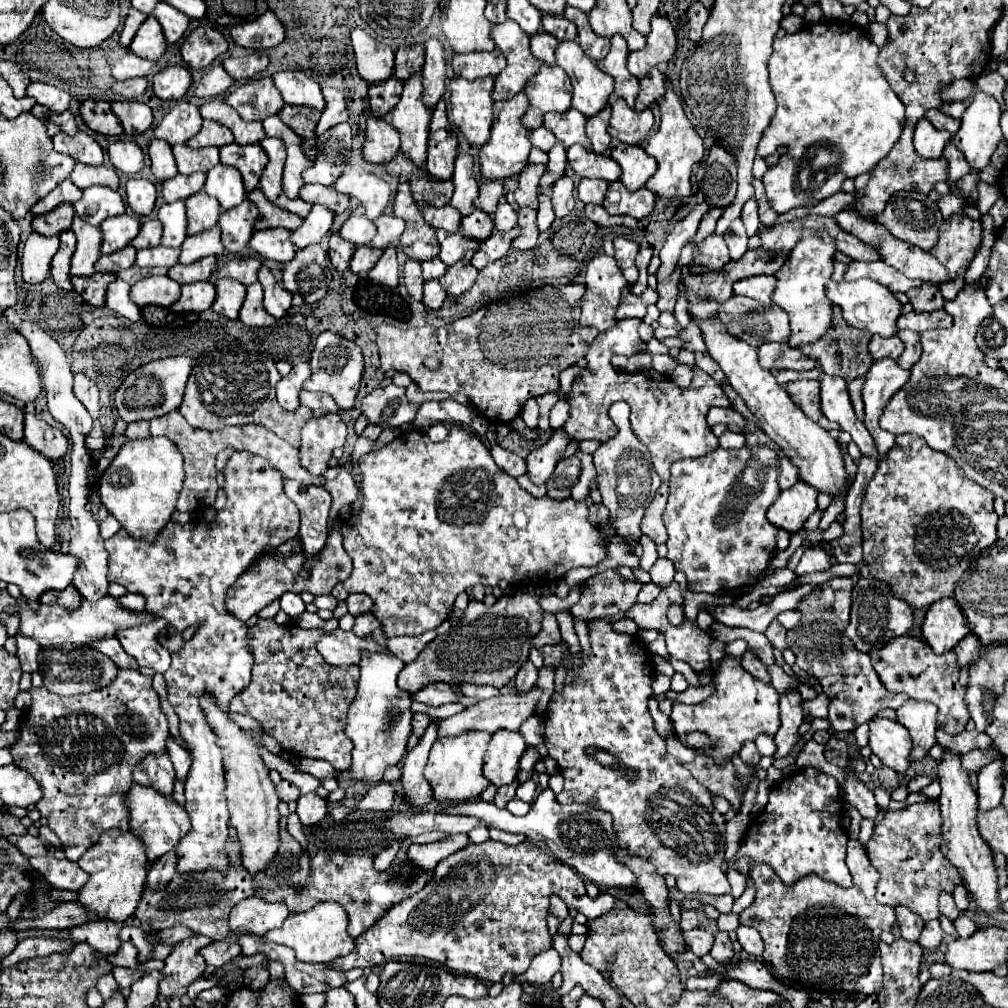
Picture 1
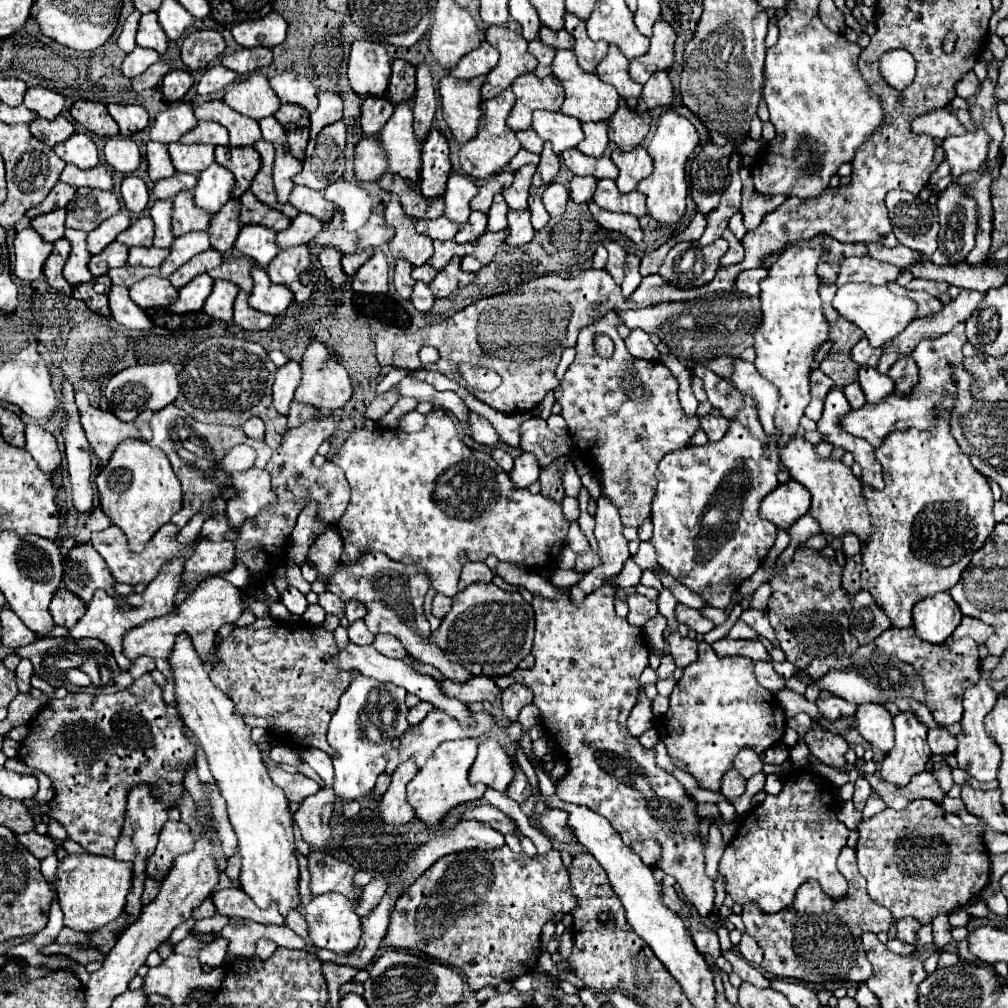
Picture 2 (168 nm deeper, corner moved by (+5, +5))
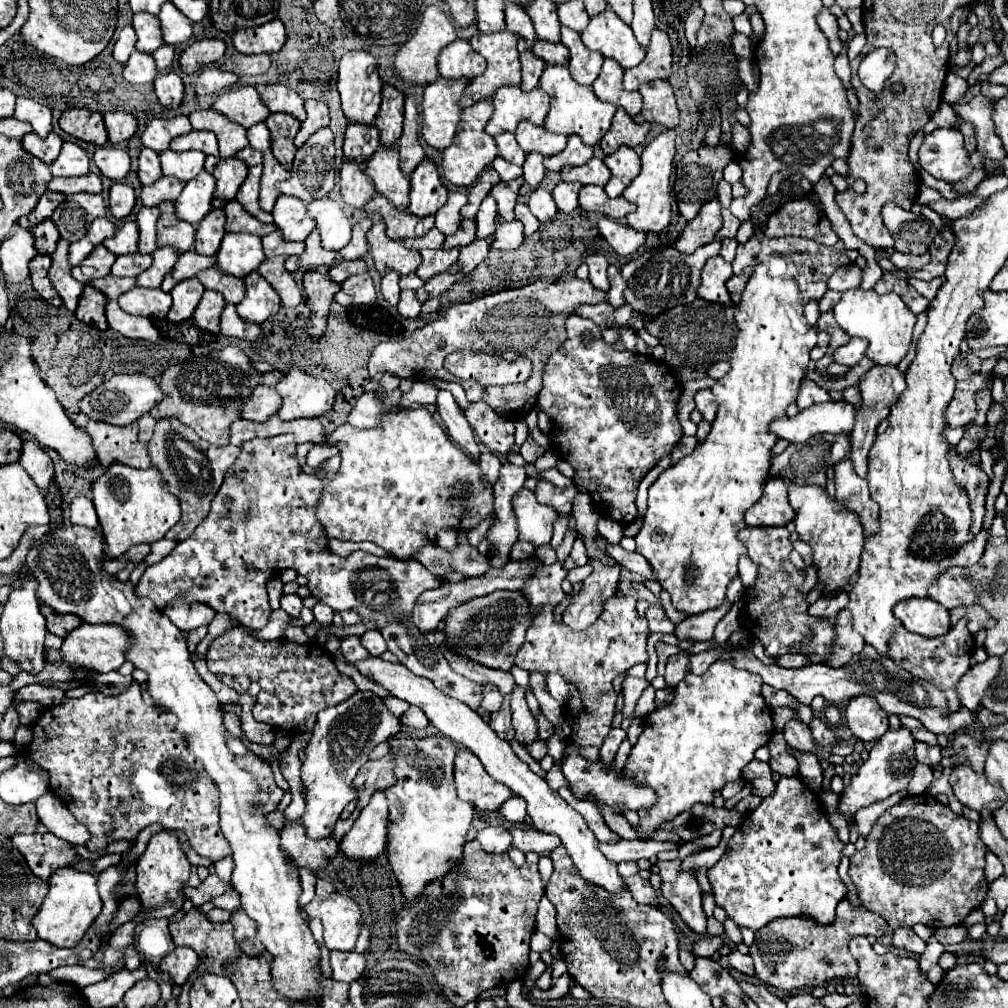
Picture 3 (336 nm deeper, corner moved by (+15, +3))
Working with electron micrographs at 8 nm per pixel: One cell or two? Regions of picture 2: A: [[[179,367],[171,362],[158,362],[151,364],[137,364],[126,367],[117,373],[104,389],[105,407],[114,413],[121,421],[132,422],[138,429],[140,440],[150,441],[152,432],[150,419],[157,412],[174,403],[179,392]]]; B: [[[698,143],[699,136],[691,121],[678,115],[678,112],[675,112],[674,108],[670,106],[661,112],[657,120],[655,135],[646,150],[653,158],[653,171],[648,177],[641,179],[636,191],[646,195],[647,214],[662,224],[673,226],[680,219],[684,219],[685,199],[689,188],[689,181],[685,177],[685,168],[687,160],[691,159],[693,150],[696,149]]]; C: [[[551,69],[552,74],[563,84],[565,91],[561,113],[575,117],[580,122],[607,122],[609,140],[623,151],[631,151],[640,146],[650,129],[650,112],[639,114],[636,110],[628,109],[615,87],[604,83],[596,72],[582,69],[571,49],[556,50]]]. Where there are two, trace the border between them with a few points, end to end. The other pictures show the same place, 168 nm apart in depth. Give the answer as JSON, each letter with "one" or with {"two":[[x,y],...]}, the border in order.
{"A":{"two":[[154,411],[145,408],[133,421]]},"B":"one","C":{"two":[[620,98],[617,101],[617,107],[607,122]]}}

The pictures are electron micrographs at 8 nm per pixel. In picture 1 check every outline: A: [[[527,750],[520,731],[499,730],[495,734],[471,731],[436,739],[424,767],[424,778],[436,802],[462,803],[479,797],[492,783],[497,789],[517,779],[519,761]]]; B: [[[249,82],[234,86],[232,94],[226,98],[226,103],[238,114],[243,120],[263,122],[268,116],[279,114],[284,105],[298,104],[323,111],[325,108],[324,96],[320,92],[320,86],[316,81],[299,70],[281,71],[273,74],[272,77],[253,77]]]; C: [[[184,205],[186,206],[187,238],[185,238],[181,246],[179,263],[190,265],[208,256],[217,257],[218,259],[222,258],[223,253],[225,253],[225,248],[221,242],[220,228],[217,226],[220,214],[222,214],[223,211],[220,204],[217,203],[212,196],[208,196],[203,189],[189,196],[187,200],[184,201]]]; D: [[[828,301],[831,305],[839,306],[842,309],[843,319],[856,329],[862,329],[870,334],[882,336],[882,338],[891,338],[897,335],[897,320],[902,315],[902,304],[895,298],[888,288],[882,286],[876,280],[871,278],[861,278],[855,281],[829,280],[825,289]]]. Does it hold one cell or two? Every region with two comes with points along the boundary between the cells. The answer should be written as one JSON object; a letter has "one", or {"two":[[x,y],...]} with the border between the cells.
{"A":{"two":[[491,735],[483,754],[481,767],[481,773],[490,782]]},"B":{"two":[[271,77],[275,88],[285,104]]},"C":{"two":[[216,226],[214,225],[187,236]]},"D":"one"}

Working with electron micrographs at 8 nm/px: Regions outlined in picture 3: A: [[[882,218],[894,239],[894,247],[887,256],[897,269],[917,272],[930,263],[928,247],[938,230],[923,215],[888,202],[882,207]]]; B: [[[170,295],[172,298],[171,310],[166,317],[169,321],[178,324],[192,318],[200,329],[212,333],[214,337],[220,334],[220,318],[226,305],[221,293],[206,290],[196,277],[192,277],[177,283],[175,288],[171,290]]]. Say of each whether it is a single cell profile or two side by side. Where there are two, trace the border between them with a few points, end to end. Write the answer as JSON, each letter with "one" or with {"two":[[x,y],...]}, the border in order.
{"A":{"two":[[928,250],[921,254],[892,251]]},"B":{"two":[[206,290],[192,312],[192,317]]}}

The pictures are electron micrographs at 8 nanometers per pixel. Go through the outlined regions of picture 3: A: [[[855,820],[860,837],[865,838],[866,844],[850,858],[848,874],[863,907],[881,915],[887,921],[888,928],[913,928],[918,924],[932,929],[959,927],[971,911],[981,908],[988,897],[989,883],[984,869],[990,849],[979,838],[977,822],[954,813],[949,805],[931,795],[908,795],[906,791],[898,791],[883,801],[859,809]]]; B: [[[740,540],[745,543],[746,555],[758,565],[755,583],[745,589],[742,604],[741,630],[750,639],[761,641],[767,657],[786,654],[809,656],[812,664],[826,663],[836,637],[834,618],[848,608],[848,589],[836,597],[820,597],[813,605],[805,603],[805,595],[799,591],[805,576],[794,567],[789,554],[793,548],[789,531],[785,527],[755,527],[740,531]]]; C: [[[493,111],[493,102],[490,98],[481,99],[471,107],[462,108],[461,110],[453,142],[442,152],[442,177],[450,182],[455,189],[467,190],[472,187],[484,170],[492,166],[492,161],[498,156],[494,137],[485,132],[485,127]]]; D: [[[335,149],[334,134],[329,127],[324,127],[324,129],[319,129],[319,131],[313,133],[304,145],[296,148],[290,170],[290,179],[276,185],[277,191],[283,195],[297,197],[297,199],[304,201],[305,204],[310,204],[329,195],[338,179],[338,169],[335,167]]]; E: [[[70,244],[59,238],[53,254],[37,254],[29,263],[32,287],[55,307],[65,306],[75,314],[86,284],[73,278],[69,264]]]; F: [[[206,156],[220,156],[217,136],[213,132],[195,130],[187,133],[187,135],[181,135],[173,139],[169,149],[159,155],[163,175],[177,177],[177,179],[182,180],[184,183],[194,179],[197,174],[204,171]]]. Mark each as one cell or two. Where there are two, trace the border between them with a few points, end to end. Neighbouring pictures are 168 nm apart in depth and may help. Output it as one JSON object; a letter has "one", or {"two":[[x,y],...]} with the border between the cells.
{"A":{"two":[[908,795],[889,806],[876,819],[865,838]]},"B":{"two":[[809,606],[807,611],[810,614],[828,619],[832,623]]},"C":"one","D":"one","E":{"two":[[50,256],[51,262],[47,276],[52,287],[62,300],[63,305]]},"F":{"two":[[169,149],[178,151],[196,149],[201,150],[206,155]]}}

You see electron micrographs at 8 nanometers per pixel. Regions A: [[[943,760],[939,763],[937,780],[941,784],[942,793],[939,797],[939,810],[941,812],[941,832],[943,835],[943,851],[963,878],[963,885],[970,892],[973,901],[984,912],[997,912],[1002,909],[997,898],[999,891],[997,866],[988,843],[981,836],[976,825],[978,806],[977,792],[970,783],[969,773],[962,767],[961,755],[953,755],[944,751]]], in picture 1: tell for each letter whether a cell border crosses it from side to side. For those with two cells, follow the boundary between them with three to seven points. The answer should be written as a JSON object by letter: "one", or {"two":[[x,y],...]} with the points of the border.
{"A":"one"}

